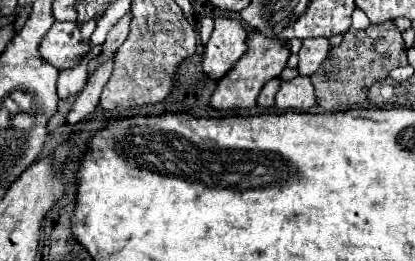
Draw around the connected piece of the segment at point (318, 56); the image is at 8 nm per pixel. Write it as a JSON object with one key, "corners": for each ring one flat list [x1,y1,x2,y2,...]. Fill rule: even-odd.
{"corners":[[311,38,303,40,303,46,299,50,299,74,301,76,311,76,319,66,321,60,325,60,329,54,329,40,327,38]]}

